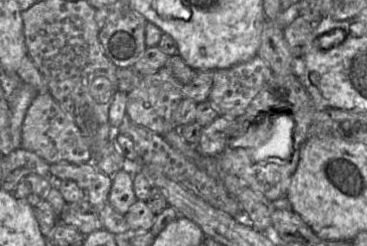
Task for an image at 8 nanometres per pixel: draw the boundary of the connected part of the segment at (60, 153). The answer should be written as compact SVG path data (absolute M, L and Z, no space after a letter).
M50 93L38 94L29 106L21 129L21 148L34 152L49 164L92 162L92 154L80 129Z

